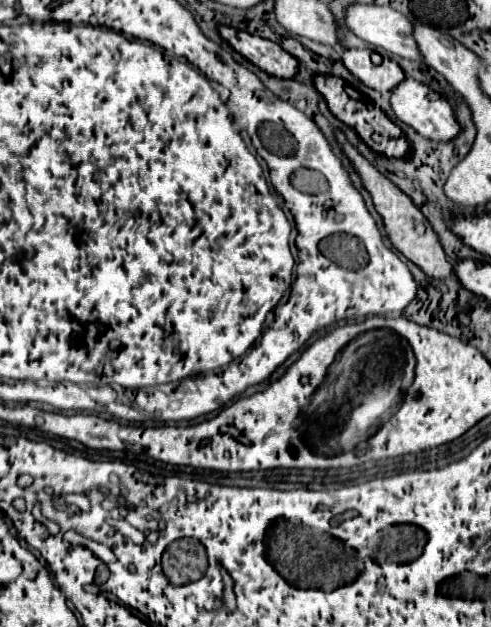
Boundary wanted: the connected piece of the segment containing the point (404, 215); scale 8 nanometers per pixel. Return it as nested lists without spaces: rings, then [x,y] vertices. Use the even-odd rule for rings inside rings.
[[[337,130],[337,140],[343,148],[343,152],[353,160],[353,166],[355,170],[359,172],[361,180],[363,180],[363,186],[369,190],[371,198],[373,198],[373,204],[377,208],[377,212],[383,216],[385,220],[385,230],[387,230],[387,236],[391,240],[391,244],[405,256],[409,258],[413,264],[417,264],[427,276],[431,278],[447,278],[453,274],[453,264],[447,260],[447,254],[443,250],[443,246],[439,244],[439,238],[437,234],[433,232],[431,224],[427,222],[427,218],[423,216],[423,212],[419,208],[415,208],[413,200],[401,192],[387,176],[383,176],[373,164],[369,164],[351,144],[345,142],[345,136]],[[421,226],[421,228],[419,228]]]

